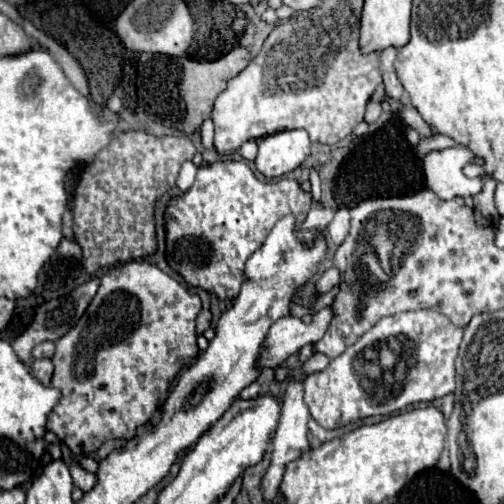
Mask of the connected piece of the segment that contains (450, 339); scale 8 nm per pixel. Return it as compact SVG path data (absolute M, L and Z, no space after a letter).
M432 310L400 312L394 316L386 316L372 330L360 336L356 344L348 346L338 358L334 358L328 368L304 378L304 402L310 408L312 418L322 428L330 430L342 428L368 416L388 416L404 410L410 404L432 402L434 398L454 392L454 360L458 356L462 334L464 328L454 326L444 314Z

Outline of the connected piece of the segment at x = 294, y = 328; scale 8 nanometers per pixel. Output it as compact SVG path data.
M326 306L320 312L316 312L310 324L304 324L296 316L280 318L268 332L266 350L262 352L260 366L276 368L290 354L298 352L302 346L318 342L324 336L324 332L330 328L332 320L334 320L332 306Z

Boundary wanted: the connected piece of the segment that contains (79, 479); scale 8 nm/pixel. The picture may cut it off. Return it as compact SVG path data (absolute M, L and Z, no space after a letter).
M72 464L70 466L70 474L74 478L74 486L80 488L82 492L90 492L96 486L96 482L98 482L96 474L90 474L90 472L82 470L78 464Z

